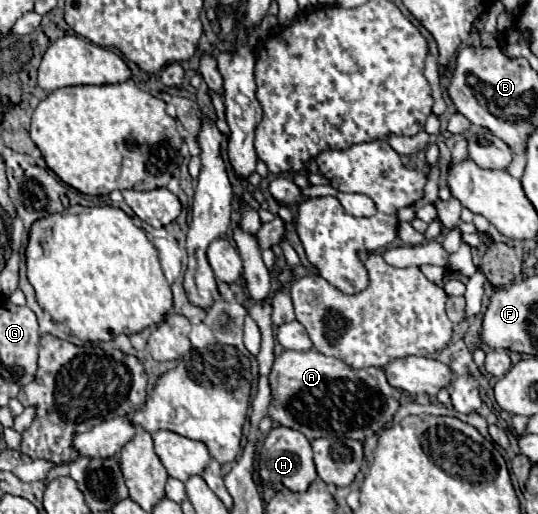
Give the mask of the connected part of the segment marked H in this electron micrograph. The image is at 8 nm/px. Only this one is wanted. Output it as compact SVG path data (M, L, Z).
M283 425L271 429L271 433L263 441L263 449L259 455L259 473L261 473L263 481L269 481L273 485L273 489L287 487L297 493L307 491L307 487L317 479L313 451L311 451L307 437L299 431L283 427Z

